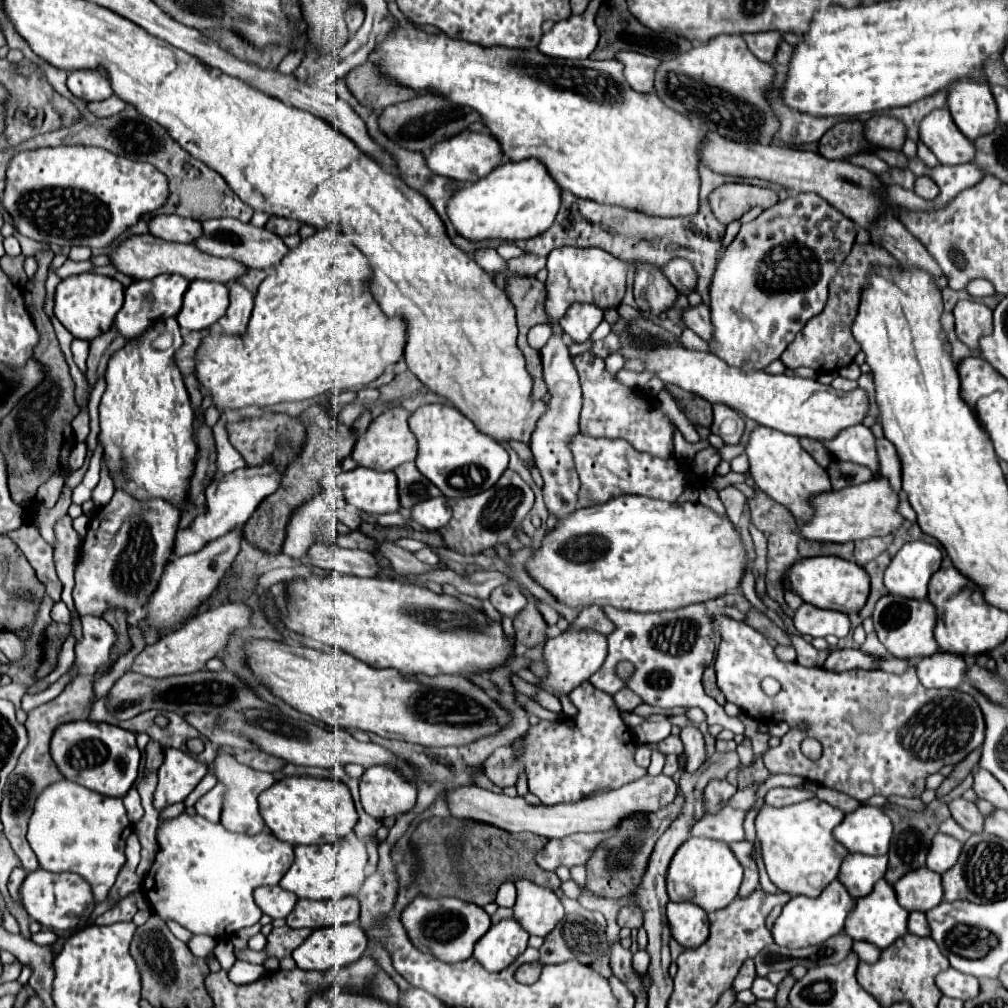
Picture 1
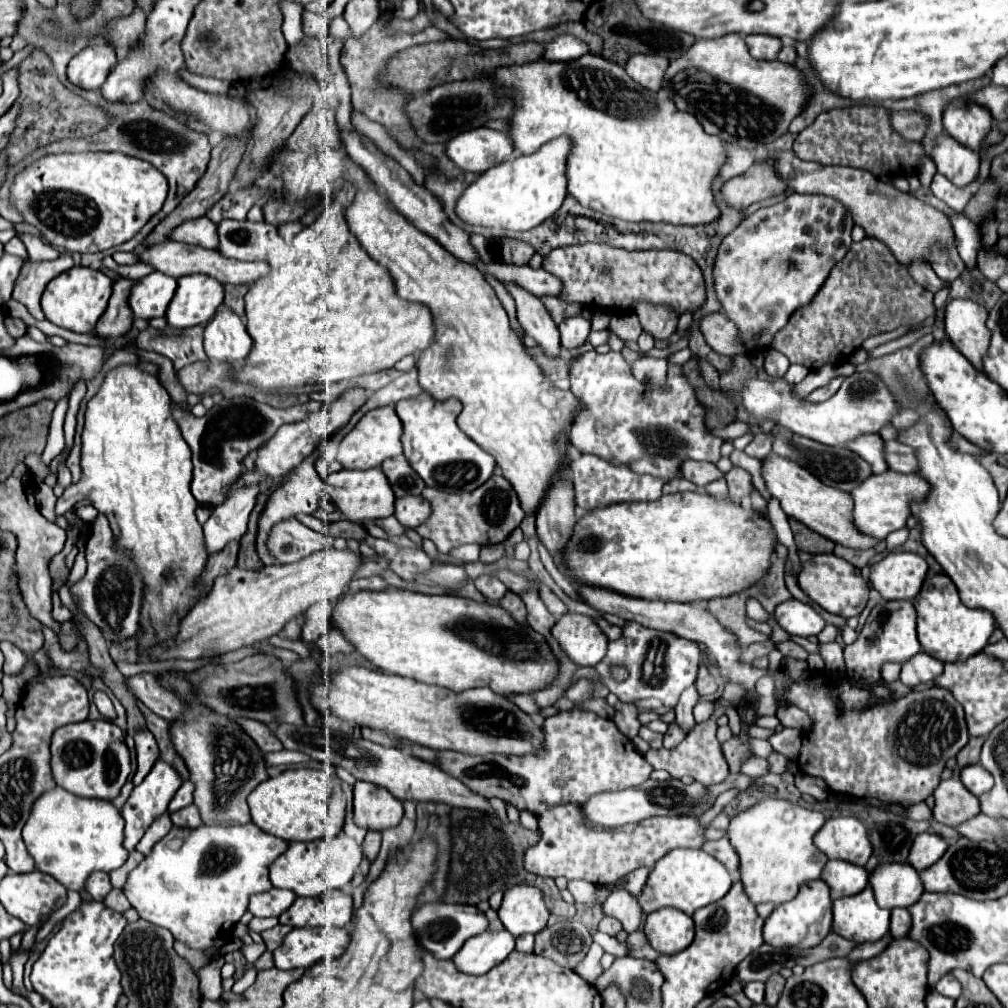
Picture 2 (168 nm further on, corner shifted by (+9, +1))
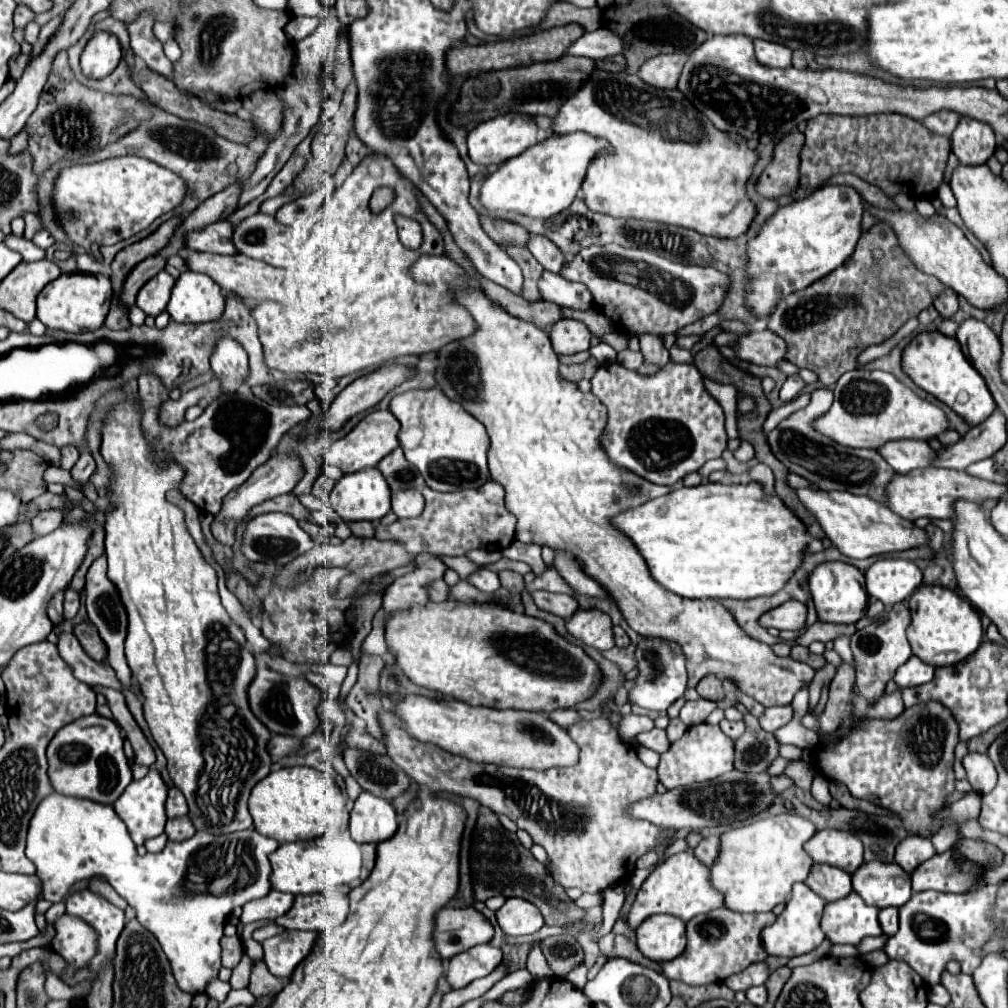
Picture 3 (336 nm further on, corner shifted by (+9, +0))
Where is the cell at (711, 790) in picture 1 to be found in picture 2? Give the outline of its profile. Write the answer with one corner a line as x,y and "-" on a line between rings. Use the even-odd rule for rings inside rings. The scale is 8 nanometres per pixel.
709,718
701,724
697,724
687,736
685,740
677,746
677,748
659,748
659,750
649,750
645,754
645,760
655,768
655,770
667,770
671,776
675,778
681,778
681,776
693,776
697,782
701,782
703,786
709,786
709,784
719,784
725,780
725,776
729,774
729,768
727,768
727,762
723,758
723,752
721,752
721,744
717,742
715,738
715,732
717,732
717,724
715,724
715,718

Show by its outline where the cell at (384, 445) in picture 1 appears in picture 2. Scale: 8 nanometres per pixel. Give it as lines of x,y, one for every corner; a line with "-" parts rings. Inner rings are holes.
383,406
367,412
357,426
341,440
337,460
343,464
343,468
349,470
369,470
381,466
383,460
393,458
403,454
403,444
401,444
401,434
403,434
403,424
393,410
393,406

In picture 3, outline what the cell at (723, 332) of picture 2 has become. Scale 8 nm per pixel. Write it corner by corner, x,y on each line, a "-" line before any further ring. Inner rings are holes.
769,329
759,333
751,331
749,335
739,337
735,353
739,355
741,361
777,367
777,363
785,359
785,341
779,335
771,333

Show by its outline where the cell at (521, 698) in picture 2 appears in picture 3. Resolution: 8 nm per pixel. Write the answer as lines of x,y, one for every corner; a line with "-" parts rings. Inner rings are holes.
572,708
553,711
549,717
552,721
565,729
581,720
581,716
578,711

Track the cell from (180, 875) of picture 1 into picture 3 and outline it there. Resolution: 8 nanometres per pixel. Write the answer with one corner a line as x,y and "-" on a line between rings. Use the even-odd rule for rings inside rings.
55,791
39,803
27,833
27,857
37,867
37,877
41,879
43,887
43,899
49,899
51,903
61,903
73,883
91,879
91,875
103,875
111,883
111,887
135,909
137,921
145,929
149,929
157,937
157,941
161,941
177,985
181,987
181,991
191,995
203,993
209,981
217,977
222,967
219,943
223,937
223,925
233,907
243,907
247,901
265,897
271,891
269,853
277,847
279,843
275,839
259,835
255,829
245,829
229,835
211,835
205,831
197,831
191,839
185,839
181,843
169,841
161,853
146,853
139,857
125,823
117,817
111,805
67,797

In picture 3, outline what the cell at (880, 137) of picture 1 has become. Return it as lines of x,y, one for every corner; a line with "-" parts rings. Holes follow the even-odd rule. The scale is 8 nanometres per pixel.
937,111
929,117
925,117
921,123
931,129
933,133
939,133
939,135
951,135
957,127
957,123
961,121
961,115
957,115
955,111

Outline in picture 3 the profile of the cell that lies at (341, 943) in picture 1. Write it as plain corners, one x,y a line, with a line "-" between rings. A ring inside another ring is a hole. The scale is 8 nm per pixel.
283,931
271,939
265,939
265,965
275,977
291,977
293,969
309,955
317,939
313,931

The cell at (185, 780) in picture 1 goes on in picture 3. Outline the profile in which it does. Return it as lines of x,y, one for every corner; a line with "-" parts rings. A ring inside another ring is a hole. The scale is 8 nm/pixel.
151,767
149,773
139,779
133,781
127,791
123,791
121,799
117,799
117,803
113,803
115,813
123,819
123,823
127,825
127,831
131,835
131,839
135,841
135,845
143,845
147,839
157,837
163,833
167,815
165,815
165,799
167,799
167,787
161,779
161,775

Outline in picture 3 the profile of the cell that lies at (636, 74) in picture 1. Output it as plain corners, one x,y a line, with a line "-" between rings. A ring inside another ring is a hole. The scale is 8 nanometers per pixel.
671,53
671,55
657,55
653,59
647,59
641,69
639,69
639,77
657,87
657,89
675,89
677,87
677,79
681,75
681,67
685,65
689,57
681,55
681,53

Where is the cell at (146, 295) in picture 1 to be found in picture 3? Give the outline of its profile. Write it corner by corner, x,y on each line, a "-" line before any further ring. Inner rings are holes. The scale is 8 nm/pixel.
167,271
157,273
141,287
137,295
137,307
141,307
151,317
157,317
159,313
165,311
173,285
175,285
175,279

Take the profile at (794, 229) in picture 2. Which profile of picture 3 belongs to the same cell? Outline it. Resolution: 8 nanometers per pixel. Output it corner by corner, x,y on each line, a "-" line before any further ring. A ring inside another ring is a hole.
825,185
821,191
815,191
813,195
795,201
791,205
779,207
779,211
763,225
759,235
749,241
749,263
747,273
751,275
751,283
747,287
747,307
757,317
769,317
773,307
783,295
789,295
793,291
809,287
819,277
825,277
833,269
841,267
853,253
859,237
861,237
861,217
863,217
863,199
851,185

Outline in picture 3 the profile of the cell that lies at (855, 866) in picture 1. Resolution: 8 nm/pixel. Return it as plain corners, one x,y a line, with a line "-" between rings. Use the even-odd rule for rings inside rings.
813,865
809,877
805,879
805,885
817,895
821,895
827,903
837,901
853,891
851,875
831,865

